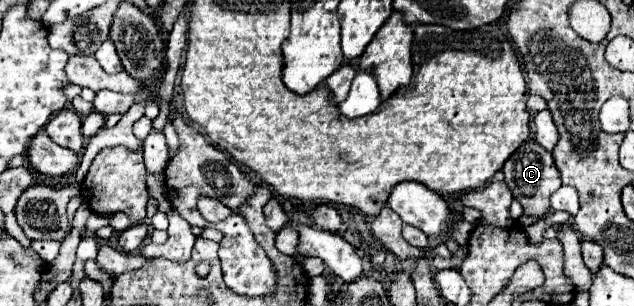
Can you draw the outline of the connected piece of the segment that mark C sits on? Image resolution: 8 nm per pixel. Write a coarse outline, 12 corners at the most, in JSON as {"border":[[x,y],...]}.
{"border":[[526,140],[504,164],[524,216],[544,218],[562,186],[552,154]]}

